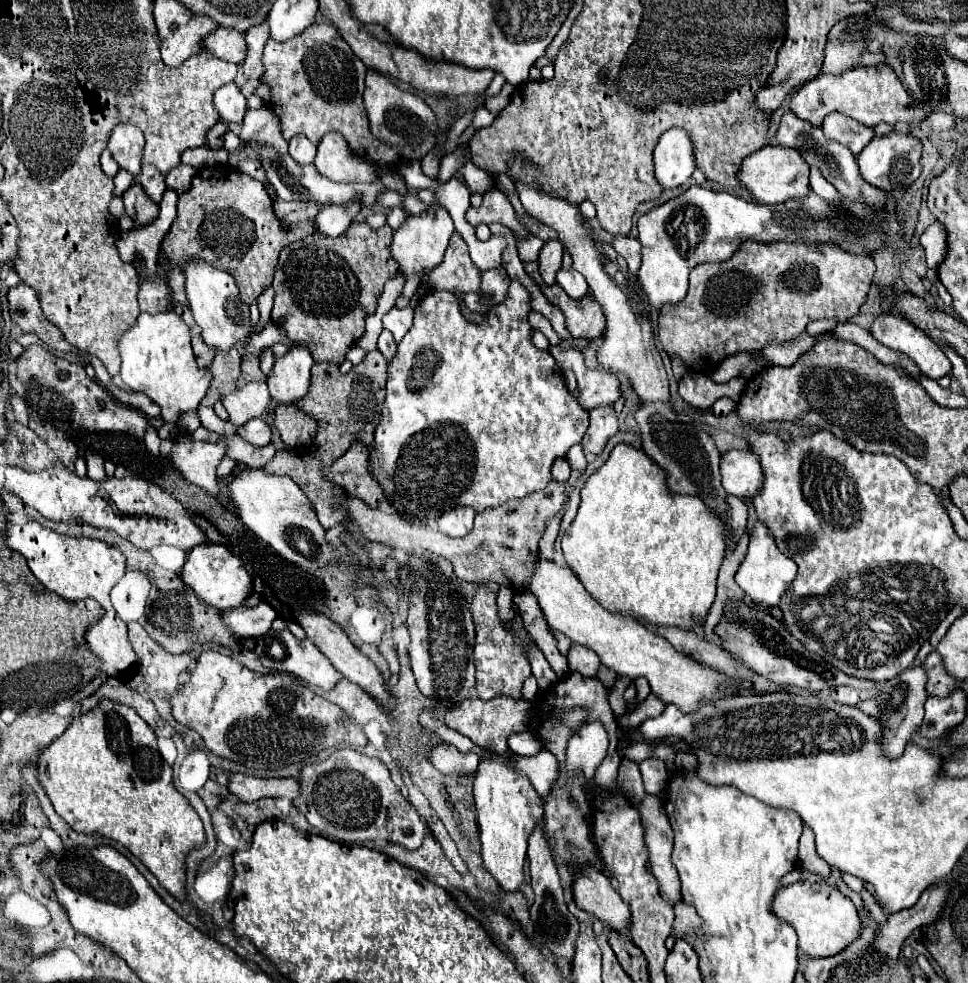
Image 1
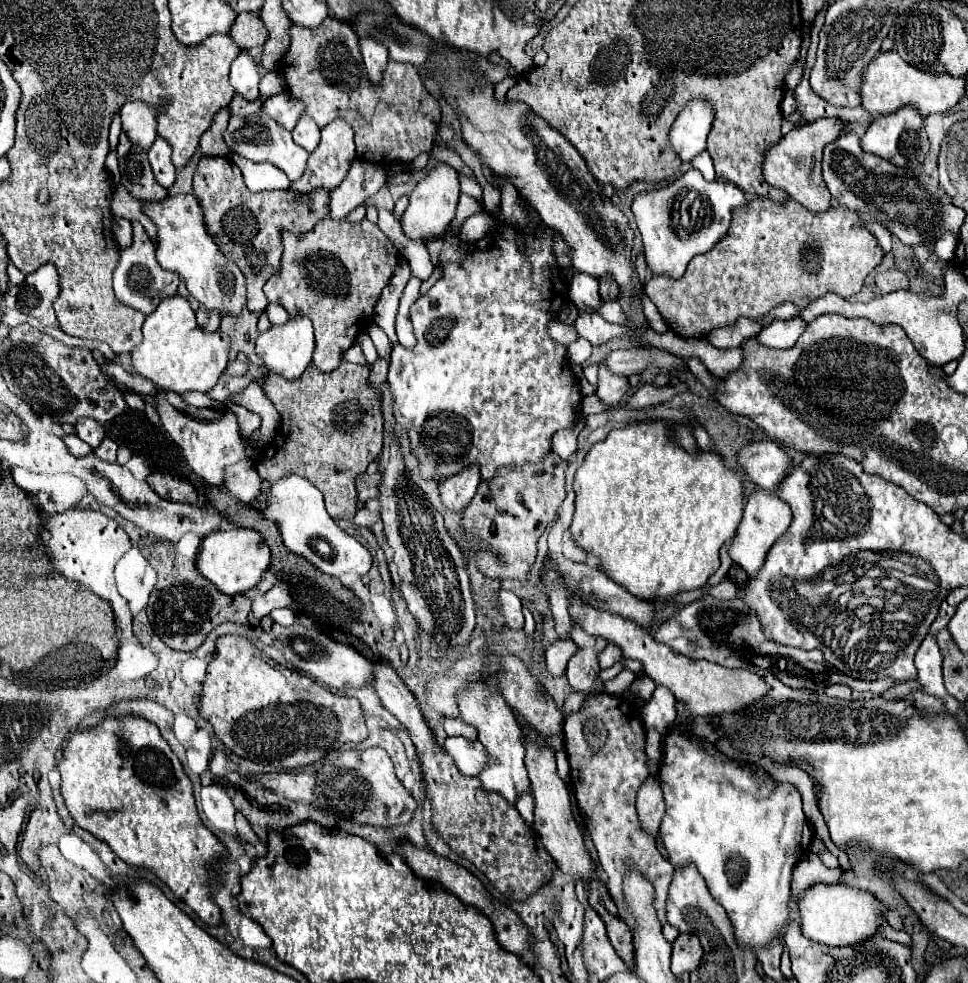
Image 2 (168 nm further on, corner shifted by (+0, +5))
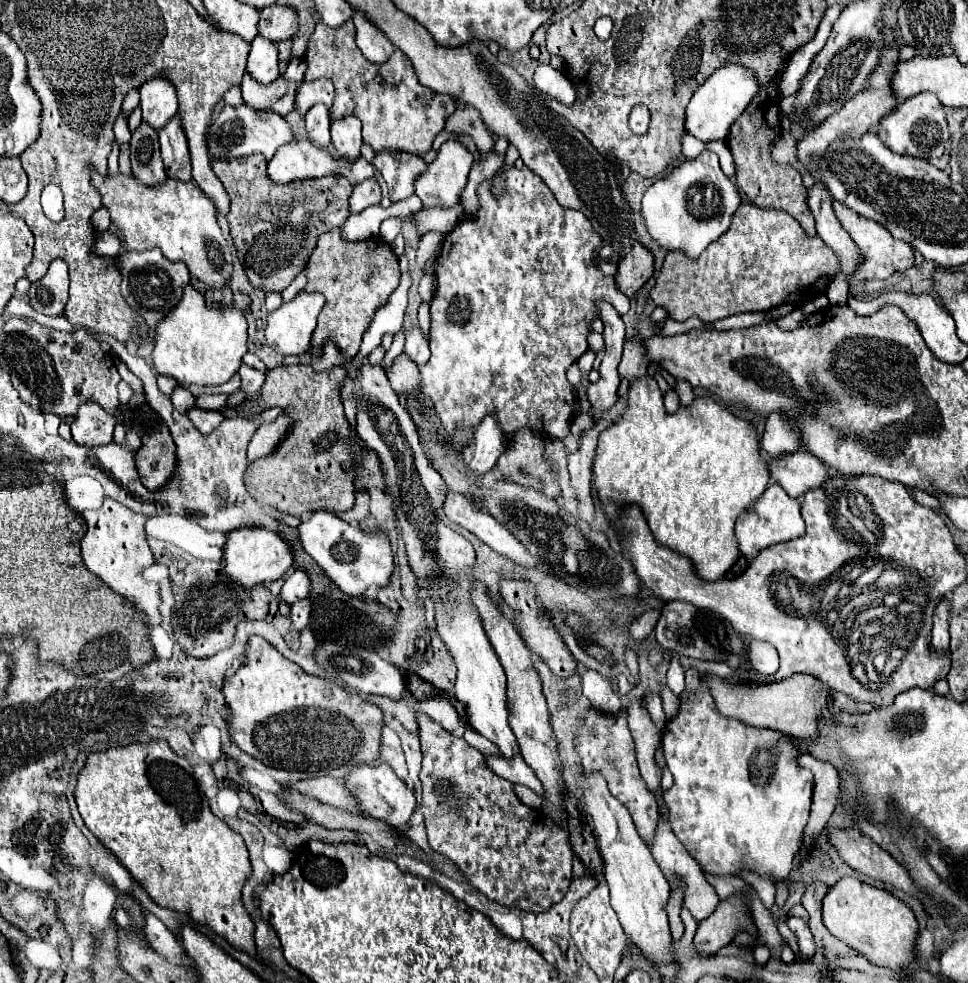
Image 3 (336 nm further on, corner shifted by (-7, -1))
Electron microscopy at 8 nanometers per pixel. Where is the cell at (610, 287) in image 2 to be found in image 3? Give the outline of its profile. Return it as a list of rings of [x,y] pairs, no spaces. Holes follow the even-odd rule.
[[[636,241],[636,247],[632,247],[630,255],[626,255],[618,265],[616,285],[622,293],[634,297],[638,289],[652,277],[652,271],[654,255],[640,241]]]

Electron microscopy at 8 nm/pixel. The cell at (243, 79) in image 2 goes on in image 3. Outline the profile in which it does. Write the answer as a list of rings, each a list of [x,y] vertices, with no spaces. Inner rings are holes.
[[[256,35],[250,45],[252,45],[252,49],[248,55],[248,65],[246,65],[248,73],[264,85],[272,83],[280,75],[280,71],[278,71],[278,47],[272,41],[264,39],[262,35]]]

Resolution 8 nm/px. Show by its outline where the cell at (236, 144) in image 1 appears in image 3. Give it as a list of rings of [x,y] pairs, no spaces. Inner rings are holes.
[[[246,103],[238,107],[226,105],[212,117],[206,129],[210,157],[246,157],[252,153],[262,153],[266,159],[272,159],[276,149],[288,141],[292,141],[292,129],[284,117],[276,115],[274,111],[254,111],[252,107],[246,107]]]

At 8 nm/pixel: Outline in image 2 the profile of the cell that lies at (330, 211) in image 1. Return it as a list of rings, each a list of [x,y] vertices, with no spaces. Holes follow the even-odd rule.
[[[357,159],[351,165],[343,183],[331,191],[329,217],[333,217],[335,221],[343,221],[355,207],[373,197],[383,185],[387,185],[387,175],[383,167]]]

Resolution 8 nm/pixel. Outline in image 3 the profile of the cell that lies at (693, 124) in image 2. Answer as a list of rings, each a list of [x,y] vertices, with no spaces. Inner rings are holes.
[[[728,63],[726,67],[716,69],[702,85],[694,91],[688,107],[686,107],[686,129],[698,137],[700,141],[716,141],[728,137],[728,127],[742,115],[742,111],[748,107],[750,99],[756,97],[756,91],[760,89],[760,83],[756,79],[756,73],[752,73],[744,65]]]

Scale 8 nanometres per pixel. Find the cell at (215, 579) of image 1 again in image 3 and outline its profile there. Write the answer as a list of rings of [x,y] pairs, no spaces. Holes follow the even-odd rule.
[[[242,527],[228,533],[228,541],[224,547],[224,571],[244,587],[280,579],[292,567],[292,559],[292,547],[276,531],[264,527]]]

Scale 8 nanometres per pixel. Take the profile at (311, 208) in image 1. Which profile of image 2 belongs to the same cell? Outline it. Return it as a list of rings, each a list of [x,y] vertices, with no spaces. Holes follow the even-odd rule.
[[[335,119],[327,127],[321,129],[321,143],[309,155],[307,169],[305,169],[303,177],[291,185],[291,191],[301,193],[301,195],[313,193],[315,189],[331,191],[345,179],[345,175],[347,175],[347,171],[355,159],[357,159],[357,151],[355,151],[355,143],[353,143],[353,129],[343,119]]]

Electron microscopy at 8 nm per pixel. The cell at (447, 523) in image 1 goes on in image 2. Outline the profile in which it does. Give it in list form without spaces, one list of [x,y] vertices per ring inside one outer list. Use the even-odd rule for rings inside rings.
[[[471,465],[469,469],[463,469],[459,475],[441,483],[441,503],[453,513],[461,513],[465,511],[465,505],[469,505],[469,501],[475,497],[477,487],[479,471],[475,465]]]

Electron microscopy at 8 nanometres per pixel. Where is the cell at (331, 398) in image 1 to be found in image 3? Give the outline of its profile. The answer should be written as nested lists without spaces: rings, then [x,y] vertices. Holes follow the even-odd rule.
[[[282,365],[268,371],[262,391],[312,391],[312,419],[298,419],[274,453],[256,459],[246,467],[244,483],[256,501],[264,501],[301,520],[316,509],[346,511],[354,505],[356,491],[352,461],[358,459],[360,451],[356,439],[350,437],[352,431],[344,417],[340,399],[342,381],[344,369],[340,367],[326,373],[316,373],[306,365]]]

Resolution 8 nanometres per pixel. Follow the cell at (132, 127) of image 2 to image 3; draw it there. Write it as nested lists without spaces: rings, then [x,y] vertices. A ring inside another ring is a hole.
[[[154,75],[140,87],[140,107],[142,119],[152,127],[164,127],[178,113],[178,97],[172,81],[164,79],[164,75]]]

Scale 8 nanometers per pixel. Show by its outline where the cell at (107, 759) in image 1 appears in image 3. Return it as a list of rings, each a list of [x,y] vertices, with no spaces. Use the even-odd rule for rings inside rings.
[[[154,739],[150,743],[132,743],[122,749],[92,753],[78,777],[76,803],[94,837],[118,857],[160,907],[174,909],[200,925],[208,925],[232,947],[258,957],[254,945],[254,921],[242,903],[242,887],[252,873],[248,849],[242,837],[210,811],[208,799],[204,799],[192,775],[192,765],[178,757],[168,743]]]

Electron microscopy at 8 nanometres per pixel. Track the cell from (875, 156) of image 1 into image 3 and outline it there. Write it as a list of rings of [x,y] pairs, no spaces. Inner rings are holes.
[[[932,93],[914,95],[912,99],[900,103],[894,111],[890,111],[880,121],[878,137],[894,153],[900,153],[900,155],[914,155],[914,157],[928,157],[928,159],[942,157],[946,149],[946,141],[950,139],[950,131],[946,123],[946,109],[940,103],[940,99],[936,99],[936,95]]]

